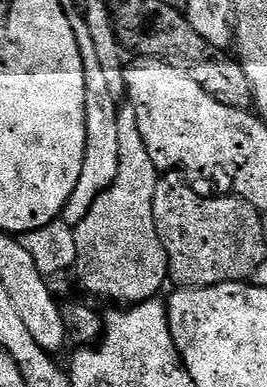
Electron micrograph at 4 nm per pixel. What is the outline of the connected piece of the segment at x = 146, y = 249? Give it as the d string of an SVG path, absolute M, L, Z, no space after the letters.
M129 106L118 109L118 141L120 142L120 166L112 186L104 190L92 202L92 210L84 214L79 224L73 225L76 244L76 260L73 271L78 272L78 280L94 296L102 300L115 300L115 305L129 306L145 300L153 300L159 295L170 274L170 259L156 234L156 222L152 214L152 198L156 194L156 182L160 175L158 167L148 158L148 146L140 138L140 126L136 122L136 110Z

